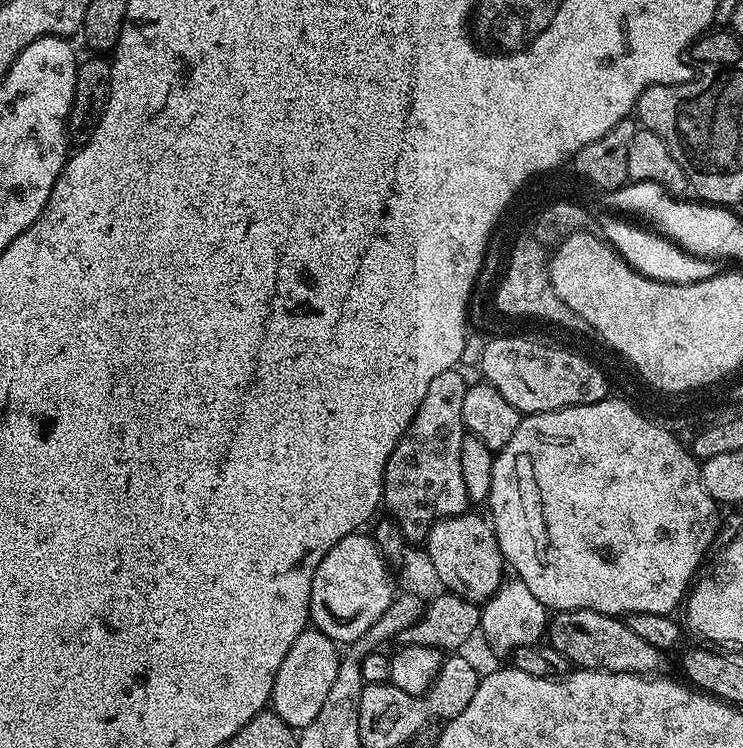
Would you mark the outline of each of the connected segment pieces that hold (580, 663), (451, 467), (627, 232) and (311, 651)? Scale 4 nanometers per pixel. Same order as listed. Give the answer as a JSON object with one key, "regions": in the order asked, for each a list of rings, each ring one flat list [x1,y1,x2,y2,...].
{"regions":[[[579,608,557,612,549,619,547,643,552,645,569,665,589,672,613,672,614,674,634,674,635,676,659,677,668,674,672,668,669,653,650,646,643,638,638,638,630,630,627,619,607,616,594,610]],[[451,368,430,382,430,390,426,390,418,414,414,414,403,438,394,446,390,462,386,462,382,504,385,509,388,507,387,515,398,522,402,534,410,542,427,541,428,532,437,520,462,516,470,508,461,471,461,451,466,435,462,401,469,385,463,374]],[[608,216,602,224,602,236,620,254,633,269,652,280,664,281,667,284,693,284,720,276,724,271,719,259,702,258,681,249,665,236,645,227,630,224,627,219,618,216]],[[315,626,305,628,298,638,294,638,294,646,290,646,286,658,282,658,282,666,278,666,272,687,271,711,293,730,310,726,314,718,318,718,318,712,330,694,330,686,334,686,334,678,338,678,340,658,336,641,319,632]]]}

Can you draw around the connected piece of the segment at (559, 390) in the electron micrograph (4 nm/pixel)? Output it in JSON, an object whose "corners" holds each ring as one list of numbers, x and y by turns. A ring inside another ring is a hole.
{"corners":[[500,336,497,340,489,339,482,350,482,358,478,365,484,371,483,379,510,402,522,414,533,412,557,412,559,408,569,408,579,404,593,404,599,400,609,399,610,380,601,379,600,372,578,359,578,354,571,347,551,348,548,344,539,344,536,340,527,340,524,336]]}

